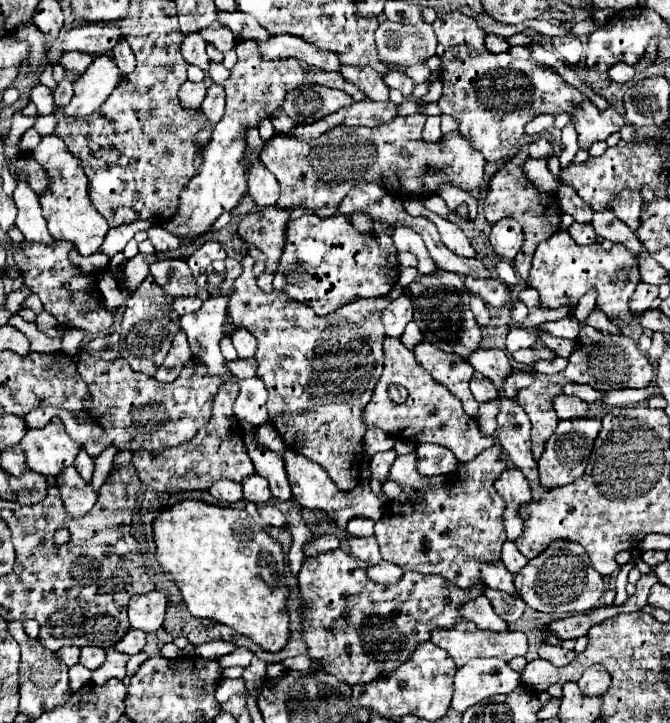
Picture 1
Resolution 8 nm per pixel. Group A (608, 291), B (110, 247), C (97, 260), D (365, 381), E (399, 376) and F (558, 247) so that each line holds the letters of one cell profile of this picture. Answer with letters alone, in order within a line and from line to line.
A F
B
C
D
E

